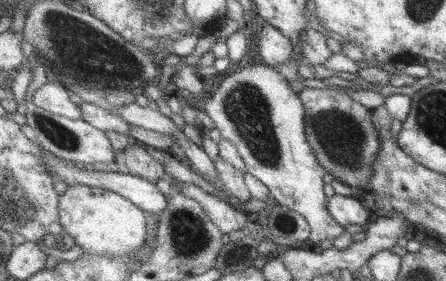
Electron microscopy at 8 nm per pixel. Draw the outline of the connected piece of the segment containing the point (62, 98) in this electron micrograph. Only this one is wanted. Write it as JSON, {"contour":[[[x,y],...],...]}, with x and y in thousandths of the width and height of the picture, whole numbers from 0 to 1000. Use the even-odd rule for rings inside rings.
{"contour":[[[101,299],[74,338],[74,367],[141,416],[184,420],[182,363],[168,345],[161,317],[137,299]]]}

